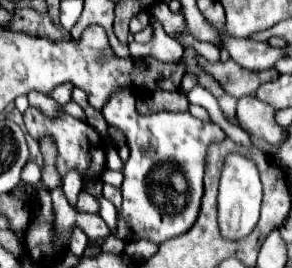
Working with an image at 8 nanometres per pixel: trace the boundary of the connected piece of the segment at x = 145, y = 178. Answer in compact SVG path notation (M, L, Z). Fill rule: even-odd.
M119 89L111 96L111 98L109 98L108 102L103 106L103 110L101 110L103 116L105 116L105 120L107 120L109 124L113 124L113 126L117 126L117 128L121 128L121 130L125 132L125 136L127 136L127 146L129 146L129 152L131 152L131 154L129 154L129 160L127 160L125 166L123 166L123 186L121 186L121 188L123 188L123 204L121 204L121 208L117 210L117 228L111 232L111 236L115 236L115 238L119 238L119 240L123 240L123 242L135 242L135 240L145 238L145 240L151 240L151 242L155 242L155 244L161 244L161 242L165 242L165 240L169 240L169 238L173 238L173 236L179 236L179 234L187 232L187 230L195 224L195 220L197 220L197 212L199 212L199 206L201 206L201 196L203 196L205 148L207 148L209 142L213 142L213 140L221 140L221 136L225 136L225 132L223 132L217 124L213 124L213 122L203 122L203 120L193 118L189 112L157 112L157 114L149 114L149 116L145 116L145 118L139 118L139 114L137 114L136 110L136 97L134 97L134 95L135 94L129 89ZM165 166L171 166L171 168L175 168L175 170L179 170L179 172L183 174L187 188L183 190L181 196L177 194L177 190L173 190L173 184L171 184L171 190L167 190L169 186L163 184L163 180L167 180L167 178L161 176L161 168L165 168Z

